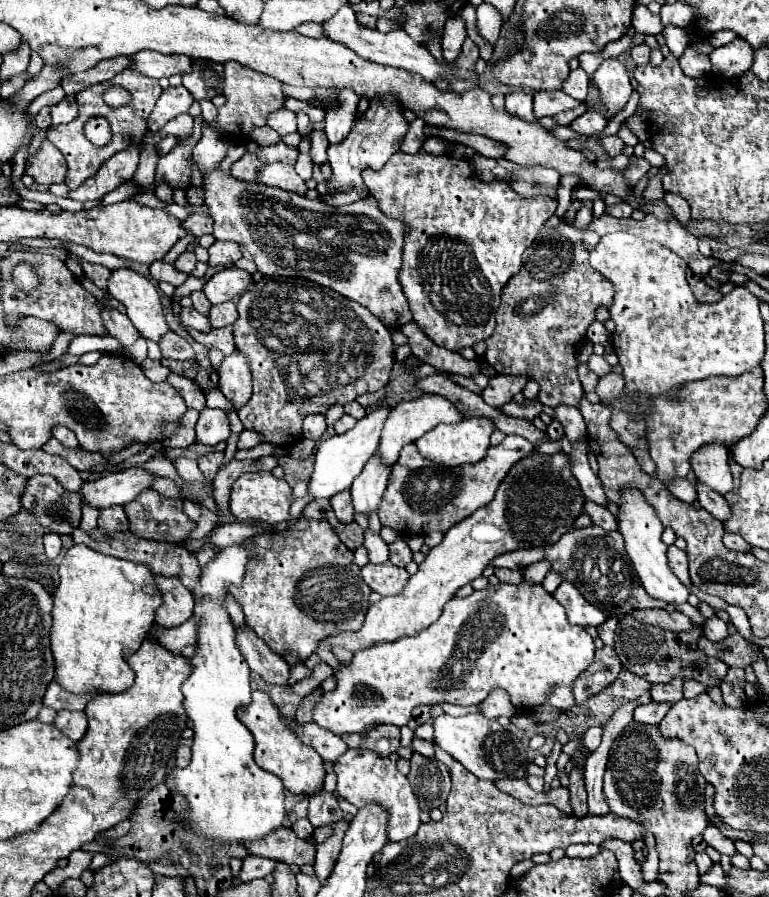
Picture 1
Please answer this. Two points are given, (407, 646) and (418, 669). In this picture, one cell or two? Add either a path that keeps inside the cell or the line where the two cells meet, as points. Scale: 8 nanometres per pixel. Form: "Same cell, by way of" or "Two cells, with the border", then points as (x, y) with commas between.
Same cell, by way of (413, 655)

